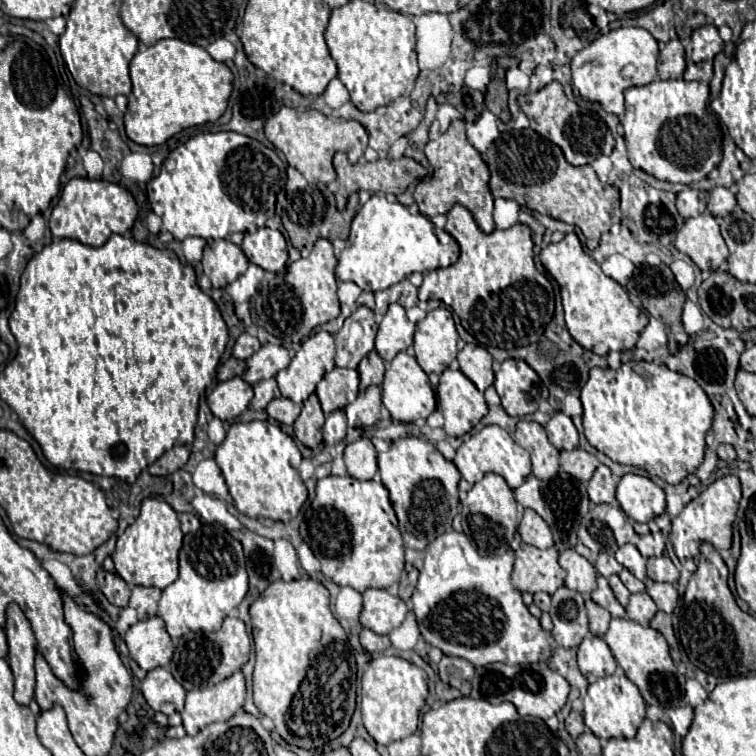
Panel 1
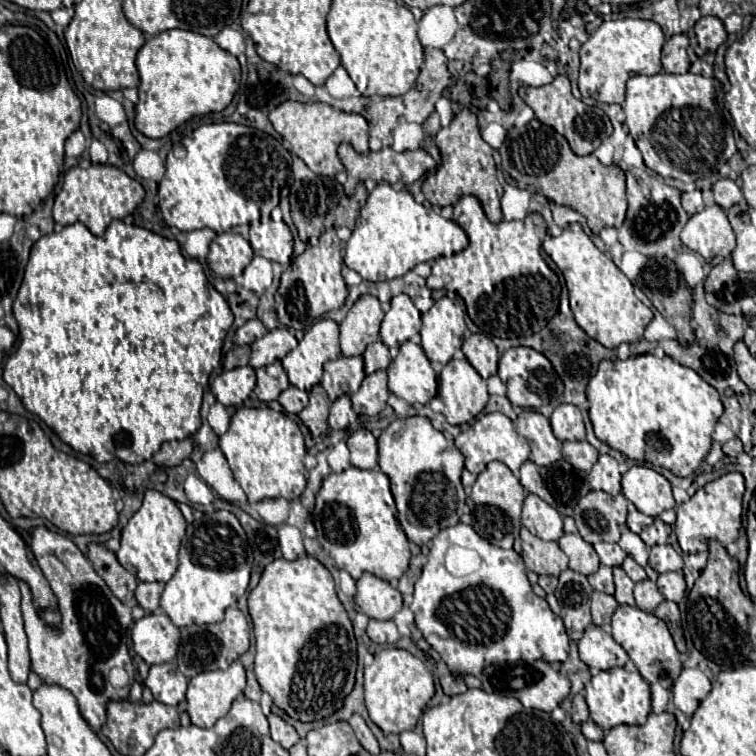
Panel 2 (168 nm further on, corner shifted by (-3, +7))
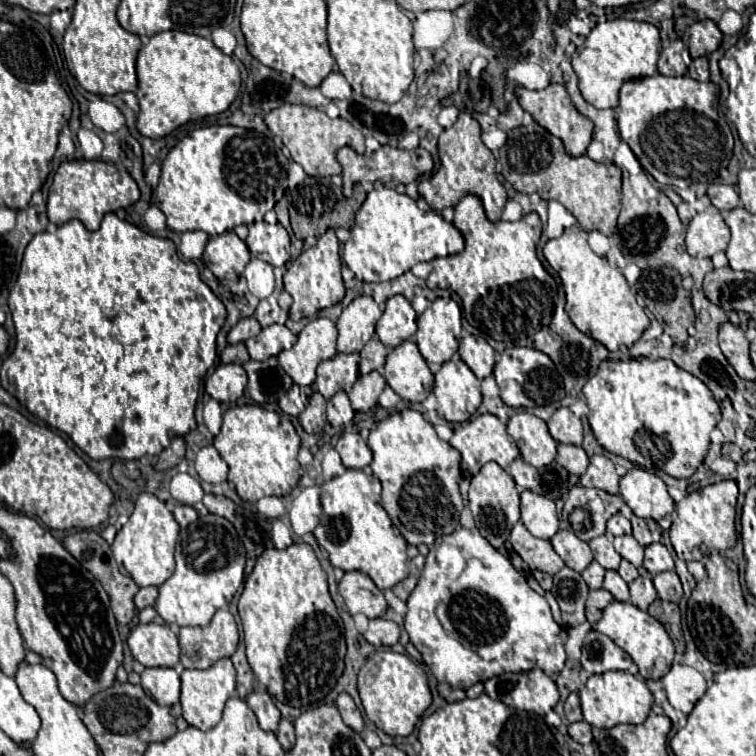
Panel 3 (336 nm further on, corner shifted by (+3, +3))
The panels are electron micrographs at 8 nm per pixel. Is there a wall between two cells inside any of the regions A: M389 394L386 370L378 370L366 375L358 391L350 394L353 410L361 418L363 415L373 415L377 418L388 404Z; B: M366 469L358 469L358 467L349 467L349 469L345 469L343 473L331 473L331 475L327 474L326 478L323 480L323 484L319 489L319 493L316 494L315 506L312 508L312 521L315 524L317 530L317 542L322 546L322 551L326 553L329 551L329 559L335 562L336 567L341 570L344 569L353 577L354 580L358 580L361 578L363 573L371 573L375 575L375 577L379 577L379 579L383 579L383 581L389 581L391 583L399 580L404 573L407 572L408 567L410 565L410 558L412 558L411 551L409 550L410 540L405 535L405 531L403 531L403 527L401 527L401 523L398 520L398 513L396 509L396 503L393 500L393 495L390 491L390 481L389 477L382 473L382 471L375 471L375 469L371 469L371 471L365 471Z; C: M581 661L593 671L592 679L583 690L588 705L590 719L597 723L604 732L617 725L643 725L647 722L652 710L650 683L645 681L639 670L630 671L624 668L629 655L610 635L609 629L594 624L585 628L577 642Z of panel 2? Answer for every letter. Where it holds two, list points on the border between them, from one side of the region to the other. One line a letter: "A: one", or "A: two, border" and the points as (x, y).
A: one
B: one
C: two, border (623, 667), (615, 666), (593, 673)

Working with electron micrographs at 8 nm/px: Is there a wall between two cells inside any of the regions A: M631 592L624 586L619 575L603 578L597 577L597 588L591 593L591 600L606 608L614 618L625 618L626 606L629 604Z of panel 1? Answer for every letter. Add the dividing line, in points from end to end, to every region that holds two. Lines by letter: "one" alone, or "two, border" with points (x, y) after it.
A: two, border (608, 579), (609, 588), (615, 599), (625, 608)

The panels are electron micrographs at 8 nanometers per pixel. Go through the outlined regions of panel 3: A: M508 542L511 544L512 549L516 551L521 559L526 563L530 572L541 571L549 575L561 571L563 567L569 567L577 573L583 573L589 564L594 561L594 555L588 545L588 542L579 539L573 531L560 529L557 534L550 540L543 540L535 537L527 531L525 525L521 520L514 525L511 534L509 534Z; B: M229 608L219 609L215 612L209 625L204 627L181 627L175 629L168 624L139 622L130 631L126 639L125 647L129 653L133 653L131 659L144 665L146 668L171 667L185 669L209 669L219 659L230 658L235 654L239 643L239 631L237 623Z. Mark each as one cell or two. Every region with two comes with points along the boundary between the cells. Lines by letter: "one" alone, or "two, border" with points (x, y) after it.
A: two, border (550, 540), (552, 548), (565, 565)
B: two, border (177, 631), (177, 642), (179, 645), (179, 659), (177, 663), (179, 666)

